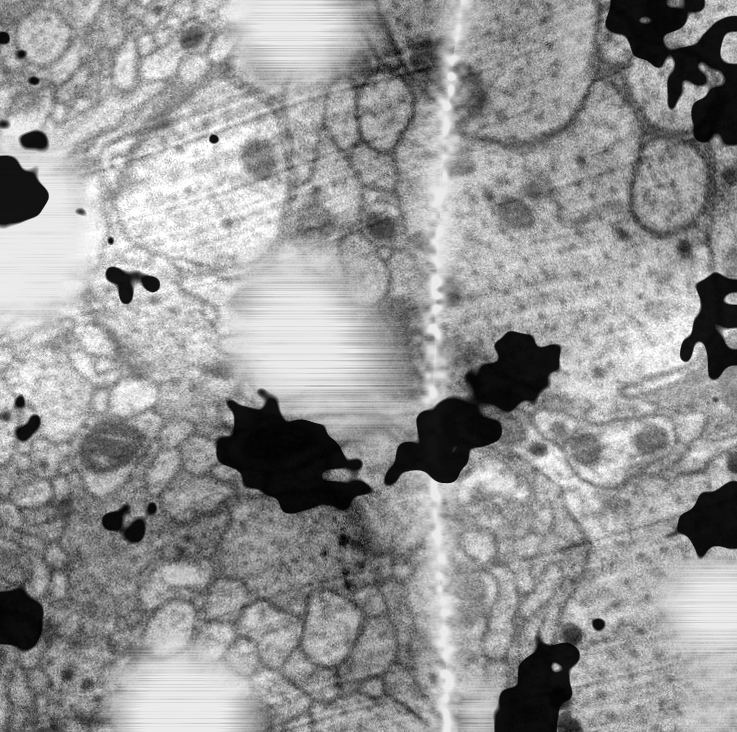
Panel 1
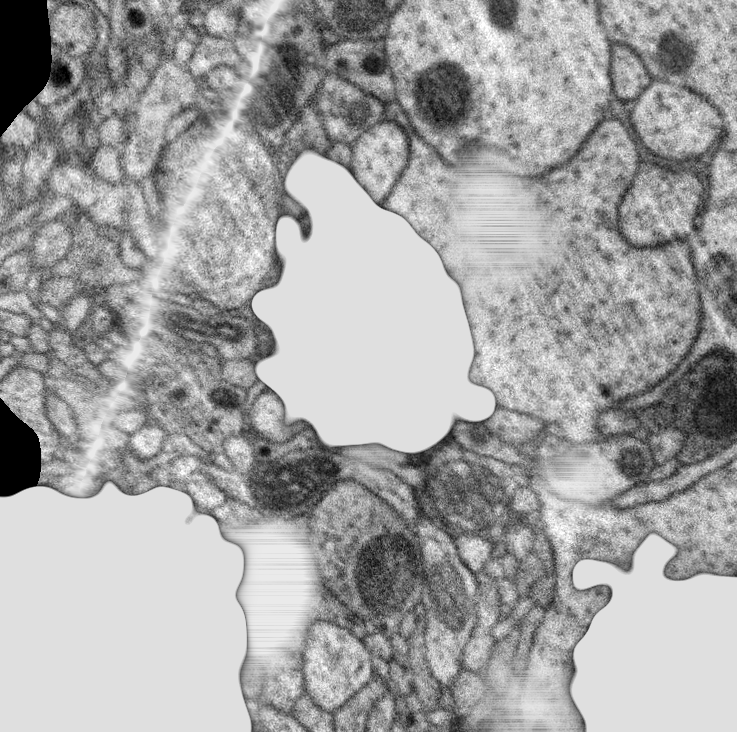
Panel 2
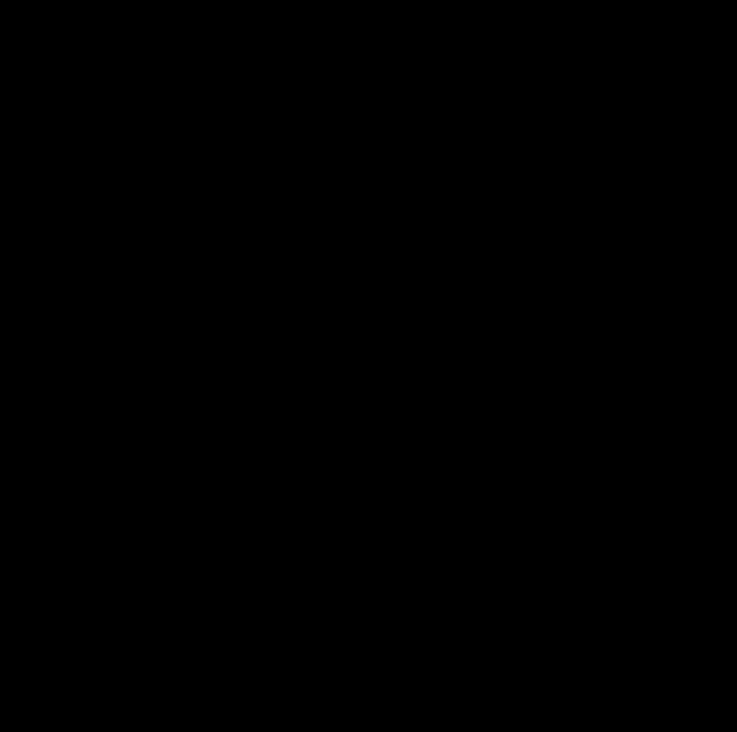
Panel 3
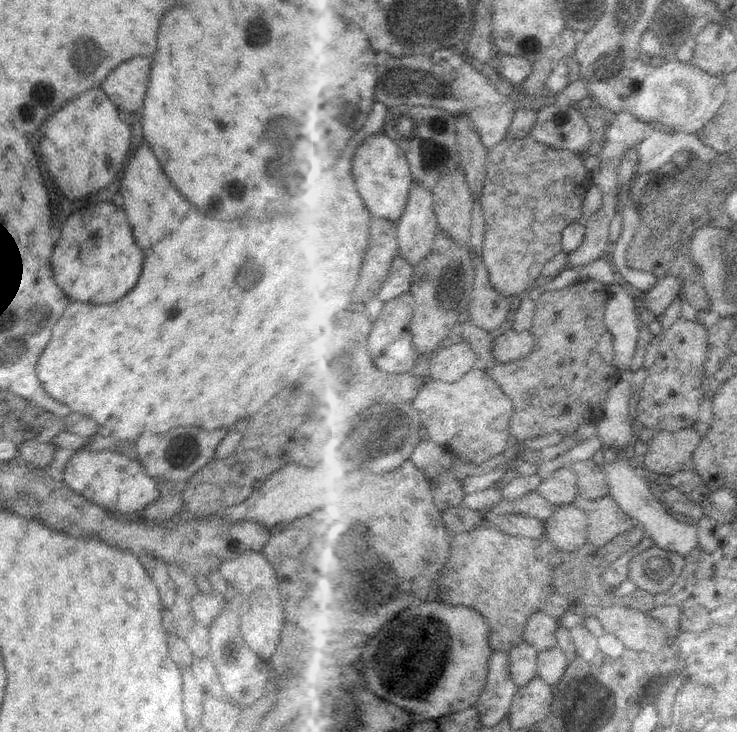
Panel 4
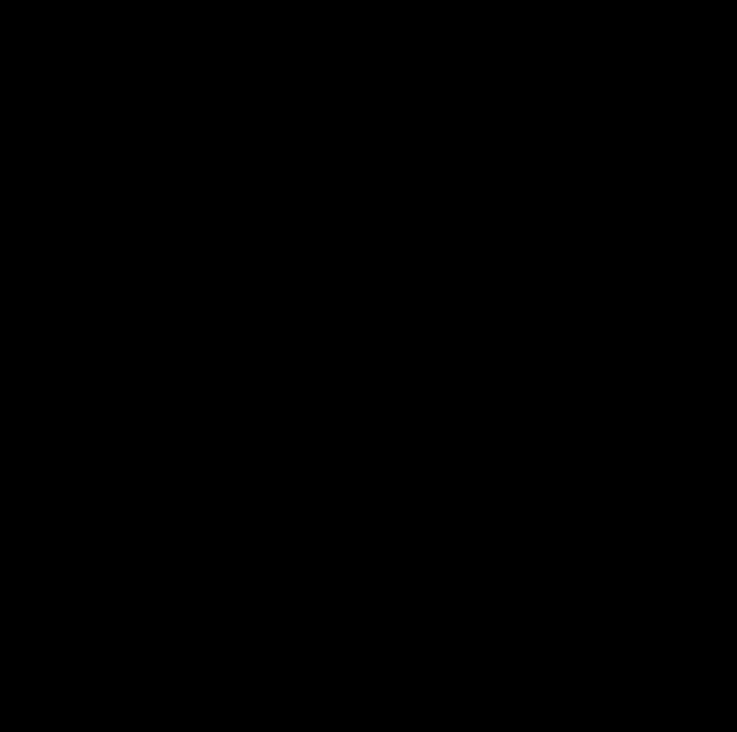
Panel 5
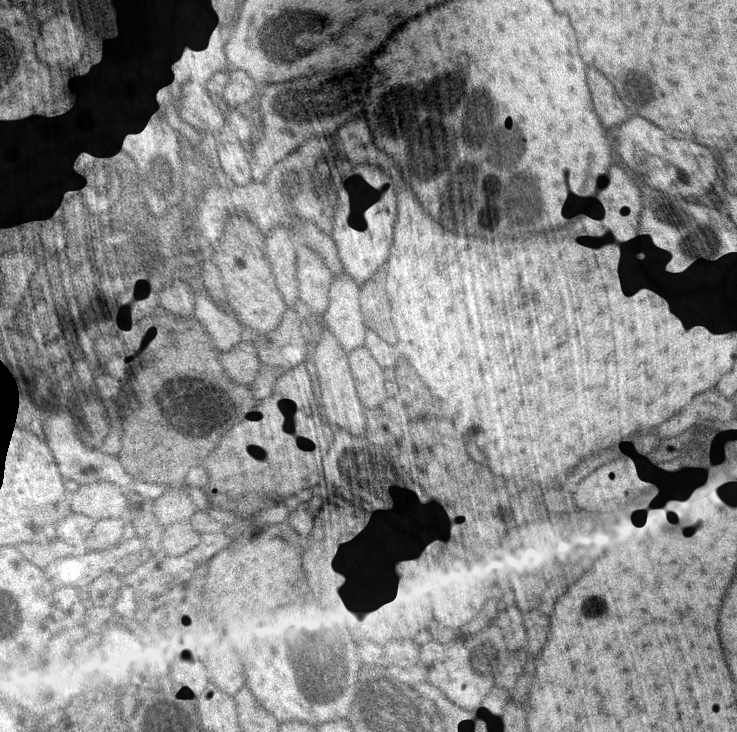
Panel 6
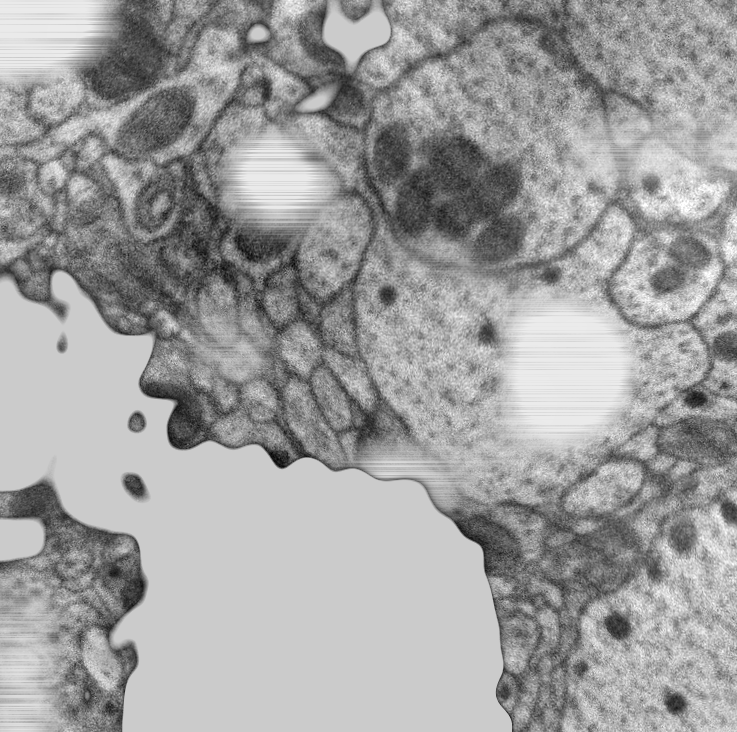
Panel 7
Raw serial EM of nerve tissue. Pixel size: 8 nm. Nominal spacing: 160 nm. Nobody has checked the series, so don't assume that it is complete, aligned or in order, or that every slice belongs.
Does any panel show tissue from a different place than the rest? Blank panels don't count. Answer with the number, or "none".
none

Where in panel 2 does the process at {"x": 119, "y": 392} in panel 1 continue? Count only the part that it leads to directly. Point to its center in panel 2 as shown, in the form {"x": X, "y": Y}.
{"x": 145, "y": 444}

